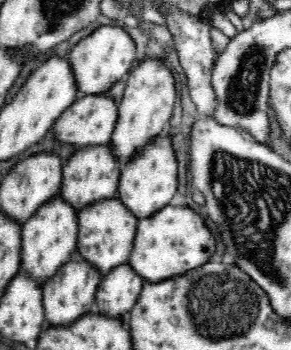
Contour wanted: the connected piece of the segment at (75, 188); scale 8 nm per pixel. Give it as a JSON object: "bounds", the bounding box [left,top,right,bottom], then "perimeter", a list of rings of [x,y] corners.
{"bounds":[57,146,121,212],"perimeter":[[[95,146],[76,151],[62,166],[62,180],[57,199],[69,208],[79,212],[91,207],[95,203],[104,203],[105,200],[117,200],[120,184],[121,167],[114,163],[113,155],[107,146]]]}

